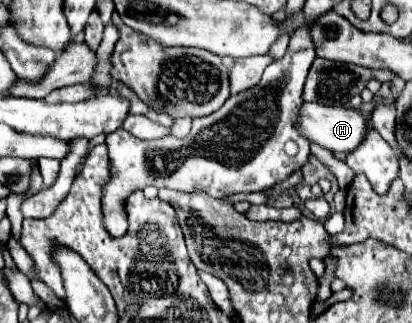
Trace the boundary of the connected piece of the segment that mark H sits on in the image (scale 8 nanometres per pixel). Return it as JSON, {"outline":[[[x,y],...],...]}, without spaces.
{"outline":[[[304,103],[300,109],[300,119],[298,119],[298,129],[302,135],[306,135],[312,143],[318,143],[332,153],[352,153],[360,143],[364,141],[364,135],[368,133],[368,121],[362,113],[350,107],[326,107],[320,103]]]}

